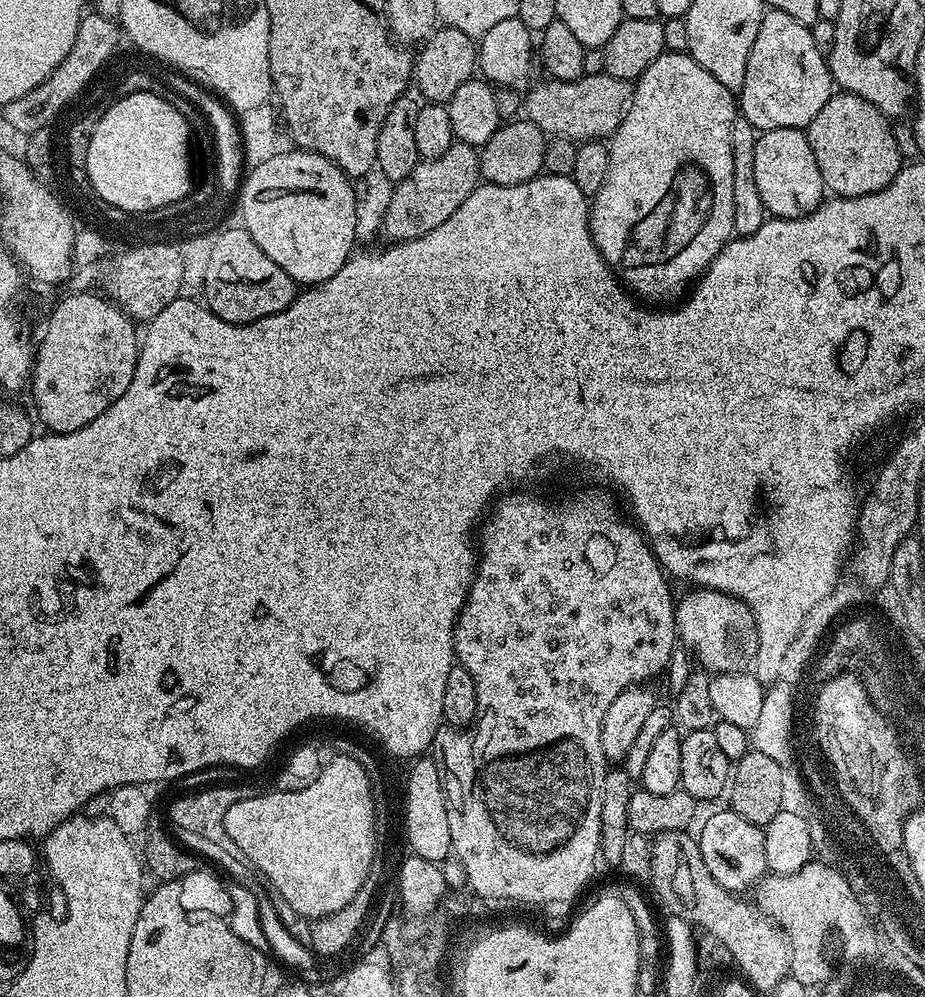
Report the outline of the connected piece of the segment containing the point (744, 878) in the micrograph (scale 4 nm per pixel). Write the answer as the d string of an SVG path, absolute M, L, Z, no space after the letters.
M731 810L710 813L698 831L698 843L706 870L714 874L714 882L721 884L727 892L744 894L747 888L748 891L755 889L768 872L763 827L746 822L742 814Z

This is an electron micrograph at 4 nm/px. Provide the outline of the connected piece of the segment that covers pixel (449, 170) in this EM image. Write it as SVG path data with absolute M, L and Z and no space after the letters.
M454 142L442 158L434 158L427 162L416 165L412 173L405 180L399 181L392 192L392 197L388 200L388 209L384 212L384 236L388 242L403 242L413 240L419 236L430 234L481 183L480 178L480 154L471 144L461 144Z

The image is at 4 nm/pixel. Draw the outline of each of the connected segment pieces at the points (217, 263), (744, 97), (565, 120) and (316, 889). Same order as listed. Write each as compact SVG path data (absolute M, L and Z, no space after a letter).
M243 226L228 228L225 232L217 231L208 248L208 261L204 264L204 296L203 303L215 316L231 324L249 324L258 318L266 318L270 314L278 314L290 306L298 295L295 280L262 254L262 246L250 238Z
M775 10L765 11L762 18L762 26L758 26L758 38L754 38L754 46L750 46L750 58L746 62L746 78L738 93L738 112L739 115L746 118L746 122L750 122L750 126L754 126L760 132L769 132L770 130L778 130L779 128L798 128L807 129L810 122L814 122L818 110L822 110L822 106L826 106L826 102L834 95L834 81L832 79L832 71L828 69L828 61L825 53L818 50L818 46L812 37L811 27L802 22L798 22L795 18L790 18L790 14L782 14Z
M607 72L594 74L593 76L583 75L576 80L553 80L548 78L545 81L545 84L538 85L536 89L533 87L527 93L529 96L525 95L523 97L522 112L527 119L537 124L549 137L569 136L570 139L576 140L575 142L583 142L593 139L593 137L603 137L603 132L611 134L615 132L622 119L622 104L620 108L620 100L628 102L632 99L633 85L628 82L621 82L618 78L608 75Z
M336 754L336 757L332 761L328 760L323 765L318 778L304 790L298 790L297 792L270 790L265 796L249 794L245 800L234 802L234 806L230 806L230 810L226 810L224 821L226 822L226 834L230 834L230 838L234 838L234 846L238 846L240 856L249 865L252 863L276 887L277 893L275 892L275 895L281 900L290 902L290 906L295 910L297 916L313 920L319 916L334 914L334 910L342 910L342 906L346 906L346 902L350 902L350 898L354 898L354 894L358 894L358 890L366 882L367 874L374 869L374 865L378 860L376 854L378 843L375 840L375 810L377 807L377 801L374 799L374 785L368 781L366 770L362 770L362 766L354 758L343 754Z

